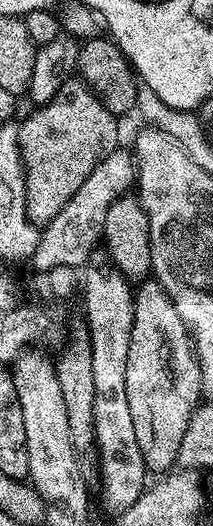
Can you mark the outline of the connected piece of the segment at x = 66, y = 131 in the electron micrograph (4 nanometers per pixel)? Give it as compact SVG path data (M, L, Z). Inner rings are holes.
M77 76L68 78L46 106L30 111L17 127L25 166L25 203L33 225L44 228L67 208L67 200L83 188L83 180L95 172L97 165L119 149L118 119Z

